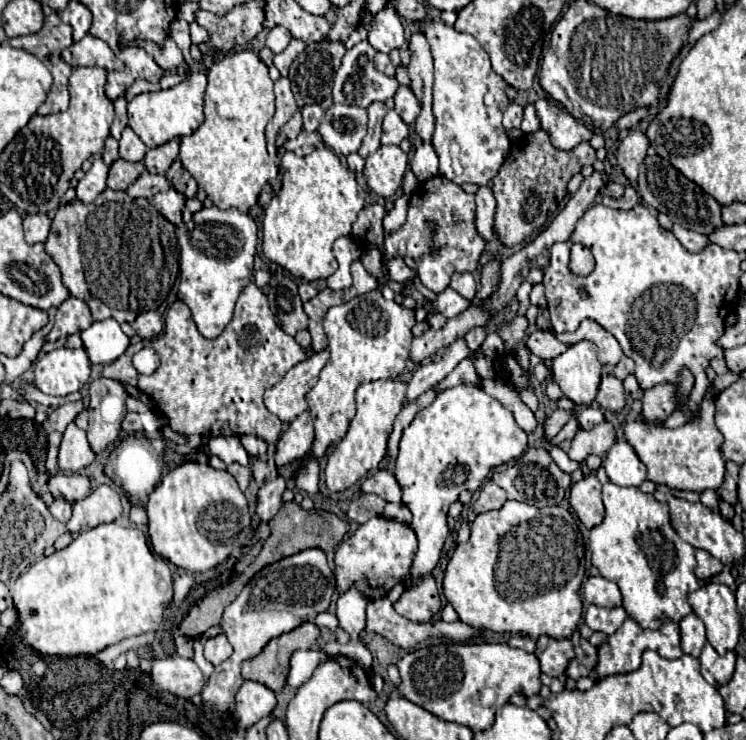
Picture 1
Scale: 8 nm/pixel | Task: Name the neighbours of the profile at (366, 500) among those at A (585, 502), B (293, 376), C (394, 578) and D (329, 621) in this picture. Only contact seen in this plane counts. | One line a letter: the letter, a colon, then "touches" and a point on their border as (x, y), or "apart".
A: apart
B: apart
C: touches (369, 519)
D: apart

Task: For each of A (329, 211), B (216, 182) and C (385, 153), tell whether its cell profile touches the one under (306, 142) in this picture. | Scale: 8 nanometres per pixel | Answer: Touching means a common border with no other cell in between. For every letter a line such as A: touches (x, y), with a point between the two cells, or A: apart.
A: touches (304, 155)
B: apart
C: apart

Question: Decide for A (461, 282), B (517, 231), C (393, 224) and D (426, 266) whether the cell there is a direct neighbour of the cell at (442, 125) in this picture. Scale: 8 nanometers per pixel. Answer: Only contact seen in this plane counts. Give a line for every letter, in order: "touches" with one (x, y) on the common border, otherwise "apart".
A: apart
B: touches (491, 188)
C: apart
D: touches (474, 220)

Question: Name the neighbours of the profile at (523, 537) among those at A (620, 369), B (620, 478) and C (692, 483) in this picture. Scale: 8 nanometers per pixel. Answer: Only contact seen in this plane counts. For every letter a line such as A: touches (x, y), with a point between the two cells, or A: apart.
A: apart
B: apart
C: apart

